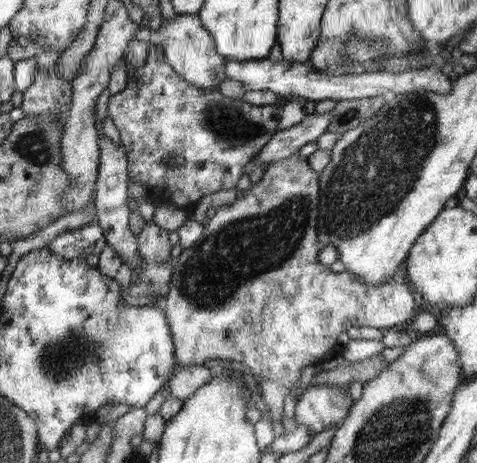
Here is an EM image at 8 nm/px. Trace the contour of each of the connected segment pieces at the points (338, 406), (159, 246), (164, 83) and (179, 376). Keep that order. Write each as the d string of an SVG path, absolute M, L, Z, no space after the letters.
M313 386L297 399L294 419L318 434L336 424L340 427L352 404L354 399L343 386Z
M144 219L144 227L137 238L138 254L149 264L159 264L170 258L173 248L169 240L170 231Z
M158 42L150 44L143 67L126 66L126 73L125 88L110 97L108 115L118 129L120 142L126 151L129 182L142 184L160 202L166 200L178 208L185 208L206 194L236 189L244 166L271 142L279 130L279 105L253 105L242 99L228 98L218 90L198 88L188 83L164 60Z
M206 365L180 367L171 377L167 387L170 388L170 396L185 401L211 378L212 370L208 369Z

